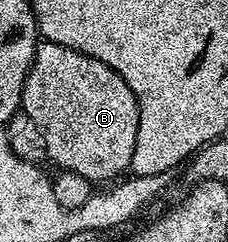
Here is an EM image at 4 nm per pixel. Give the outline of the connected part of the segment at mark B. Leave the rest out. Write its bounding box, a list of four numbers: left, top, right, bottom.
[21,43,138,182]

